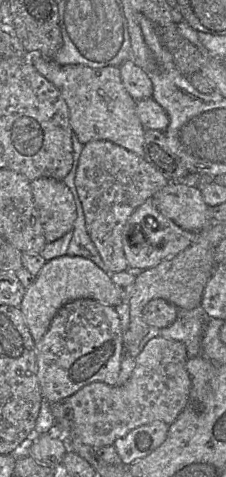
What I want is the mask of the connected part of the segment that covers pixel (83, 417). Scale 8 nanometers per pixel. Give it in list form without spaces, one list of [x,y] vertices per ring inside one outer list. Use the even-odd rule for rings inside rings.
[[[158,336],[149,340],[135,357],[135,367],[129,379],[121,385],[93,382],[83,386],[62,400],[69,421],[69,443],[72,437],[92,447],[113,445],[114,441],[130,430],[153,421],[171,424],[186,406],[191,388],[191,377],[186,369],[188,352],[185,343]]]

